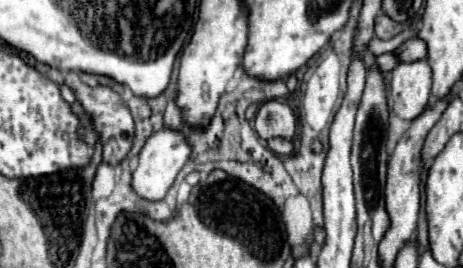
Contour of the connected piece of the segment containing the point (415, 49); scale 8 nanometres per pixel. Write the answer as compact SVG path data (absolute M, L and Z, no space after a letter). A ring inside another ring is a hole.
M412 38L412 40L406 40L402 42L394 54L398 56L398 60L402 64L408 64L408 62L416 62L416 60L424 60L426 58L426 44L420 40L420 38Z

